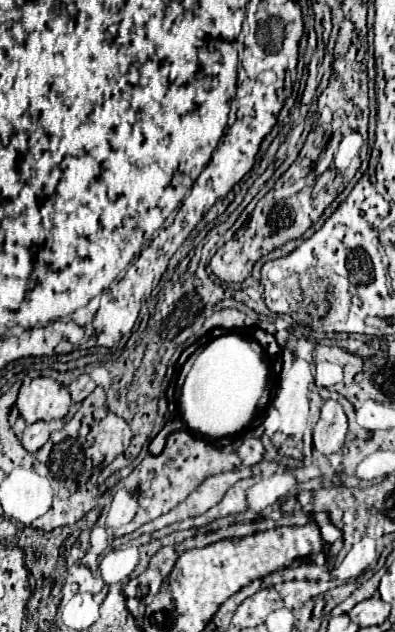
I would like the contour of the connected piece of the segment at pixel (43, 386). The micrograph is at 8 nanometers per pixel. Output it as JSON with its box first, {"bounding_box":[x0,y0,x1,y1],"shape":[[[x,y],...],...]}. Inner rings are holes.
{"bounding_box":[16,376,72,424],"shape":[[[44,376],[26,380],[20,386],[20,394],[16,400],[20,416],[28,424],[34,424],[38,420],[50,422],[54,418],[64,418],[70,404],[72,400],[66,386]]]}

